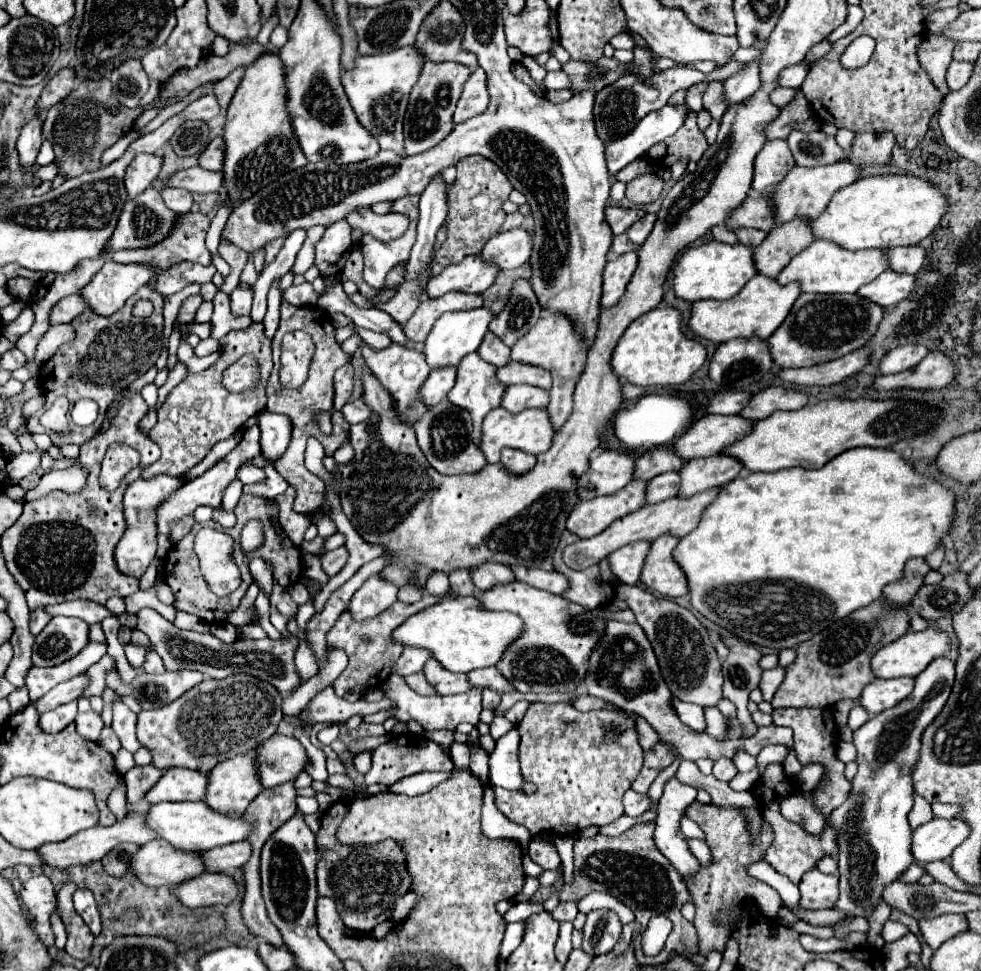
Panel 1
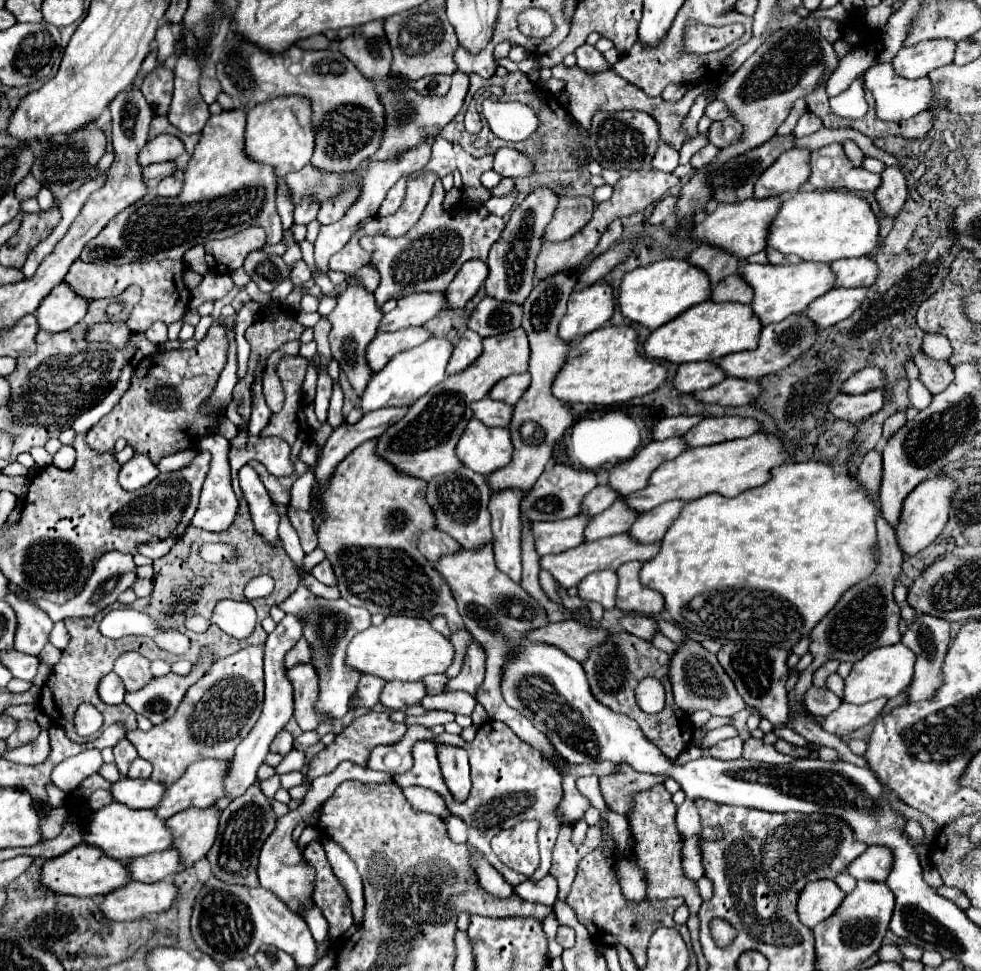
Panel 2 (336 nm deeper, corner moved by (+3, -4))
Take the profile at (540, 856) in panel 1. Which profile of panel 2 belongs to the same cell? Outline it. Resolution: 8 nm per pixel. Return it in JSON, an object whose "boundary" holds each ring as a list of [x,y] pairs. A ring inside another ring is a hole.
{"boundary":[[[544,876],[542,880],[526,880],[514,888],[514,892],[528,902],[538,902],[546,906],[554,906],[556,894],[558,894],[558,884],[552,876]]]}

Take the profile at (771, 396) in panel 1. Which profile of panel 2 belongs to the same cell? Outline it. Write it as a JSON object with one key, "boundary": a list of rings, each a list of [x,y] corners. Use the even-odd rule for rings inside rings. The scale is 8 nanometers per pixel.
{"boundary":[[[724,416],[724,418],[704,418],[700,420],[688,434],[682,438],[688,448],[696,446],[710,446],[720,444],[728,440],[748,438],[754,432],[758,432],[760,424],[752,418],[736,418],[736,416]]]}

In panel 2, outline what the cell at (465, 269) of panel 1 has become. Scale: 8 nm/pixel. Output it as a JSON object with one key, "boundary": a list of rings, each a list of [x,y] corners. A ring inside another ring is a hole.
{"boundary":[[[414,292],[398,300],[398,306],[384,314],[378,332],[396,332],[402,328],[422,326],[444,310],[444,292]]]}

